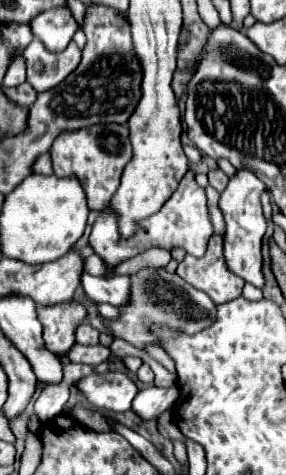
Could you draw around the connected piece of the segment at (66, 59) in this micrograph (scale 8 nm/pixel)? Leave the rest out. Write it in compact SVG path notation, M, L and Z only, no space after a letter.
M33 39L25 51L27 81L41 93L59 85L69 73L73 73L81 61L81 49L71 41L61 53L49 53L37 39Z

